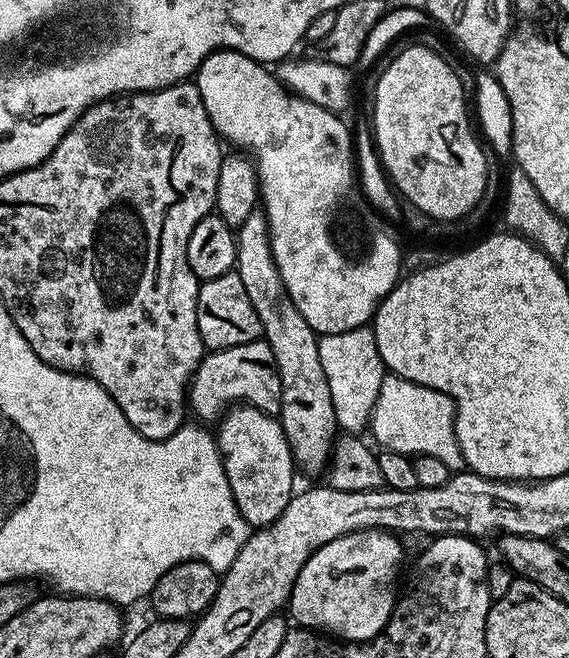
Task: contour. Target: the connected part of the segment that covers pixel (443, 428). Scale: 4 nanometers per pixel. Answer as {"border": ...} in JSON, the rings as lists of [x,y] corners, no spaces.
{"border":[[[385,375],[382,390],[378,390],[378,398],[372,407],[371,432],[383,451],[413,458],[429,455],[441,459],[453,469],[465,467],[464,455],[456,437],[456,405],[446,394],[401,376]]]}

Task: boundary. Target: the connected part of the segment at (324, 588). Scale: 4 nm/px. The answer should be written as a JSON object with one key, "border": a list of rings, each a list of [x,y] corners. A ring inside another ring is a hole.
{"border":[[[361,530],[351,532],[334,542],[326,542],[298,574],[294,582],[290,609],[291,619],[301,628],[315,630],[327,634],[340,642],[359,642],[373,640],[388,624],[398,599],[396,575],[400,572],[400,559],[404,556],[404,548],[393,533],[383,530]]]}

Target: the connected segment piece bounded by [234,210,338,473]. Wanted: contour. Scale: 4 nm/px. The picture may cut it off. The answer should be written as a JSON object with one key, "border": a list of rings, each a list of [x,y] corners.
{"border":[[[255,210],[242,222],[236,232],[236,266],[242,278],[242,287],[250,297],[250,306],[258,314],[262,338],[274,354],[280,375],[280,411],[278,419],[284,427],[288,444],[292,448],[295,467],[304,472],[323,473],[327,469],[333,447],[338,439],[334,402],[330,399],[330,386],[326,386],[326,373],[322,371],[322,358],[318,358],[318,334],[298,314],[298,306],[290,298],[278,274],[274,254],[268,237],[268,220],[263,211]]]}

